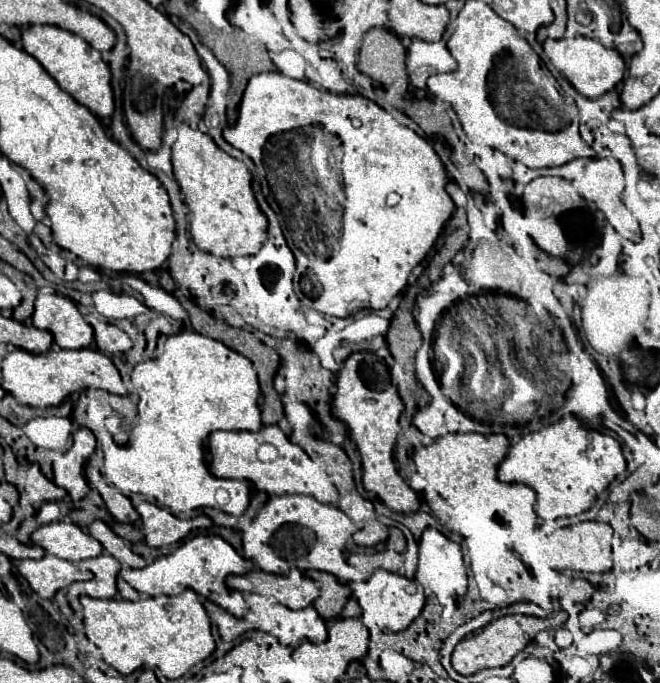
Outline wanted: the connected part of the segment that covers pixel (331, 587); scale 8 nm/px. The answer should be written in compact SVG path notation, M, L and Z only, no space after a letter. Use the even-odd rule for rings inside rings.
M310 571L310 577L314 579L316 587L318 587L318 599L314 601L314 609L324 617L324 619L332 619L340 613L340 609L344 607L344 603L348 601L348 597L352 595L350 587L342 587L334 581L334 577L326 577L322 571Z

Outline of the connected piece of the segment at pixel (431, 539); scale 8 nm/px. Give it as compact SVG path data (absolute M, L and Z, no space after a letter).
M430 527L424 529L424 533L420 535L420 541L418 541L418 567L416 567L416 573L412 579L422 583L424 587L428 587L438 599L448 597L448 595L464 595L466 585L468 585L468 573L466 573L466 565L462 561L460 547L454 541L448 541L436 529L430 529Z

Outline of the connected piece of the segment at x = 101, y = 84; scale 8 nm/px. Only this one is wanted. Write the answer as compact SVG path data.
M28 25L20 31L22 49L38 59L48 75L66 91L76 103L88 107L94 115L110 115L114 109L112 91L110 91L110 71L108 65L100 59L100 53L92 49L84 39L74 33L68 33L54 25Z

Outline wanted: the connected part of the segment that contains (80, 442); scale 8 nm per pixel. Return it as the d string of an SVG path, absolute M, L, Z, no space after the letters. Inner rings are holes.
M78 427L76 433L72 435L72 445L70 449L64 453L66 457L80 457L80 459L88 459L96 449L96 437L90 429L86 427Z

